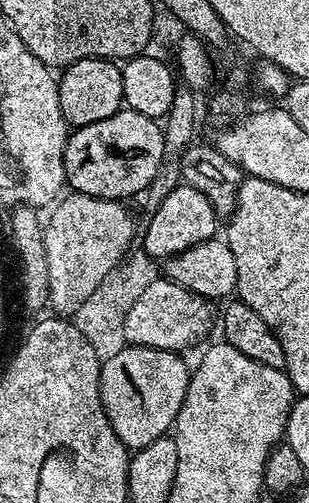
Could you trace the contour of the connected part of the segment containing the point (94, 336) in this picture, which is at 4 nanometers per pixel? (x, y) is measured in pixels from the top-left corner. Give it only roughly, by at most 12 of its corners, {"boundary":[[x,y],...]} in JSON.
{"boundary":[[129,254],[72,314],[103,362],[126,346],[124,316],[158,276]]}

